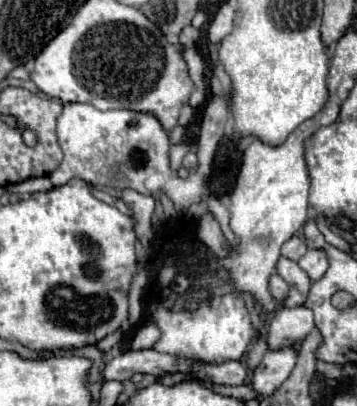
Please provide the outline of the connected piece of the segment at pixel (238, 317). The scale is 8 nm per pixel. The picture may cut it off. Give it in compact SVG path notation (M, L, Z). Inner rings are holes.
M236 292L224 294L224 296L214 296L212 300L202 302L200 308L194 312L188 312L188 310L170 312L158 304L150 306L148 312L150 312L150 318L158 324L160 332L162 332L154 350L174 354L174 356L198 358L198 360L216 362L216 364L228 362L228 360L240 360L246 354L246 350L252 342L252 334L254 334L254 326L252 326L248 308Z

